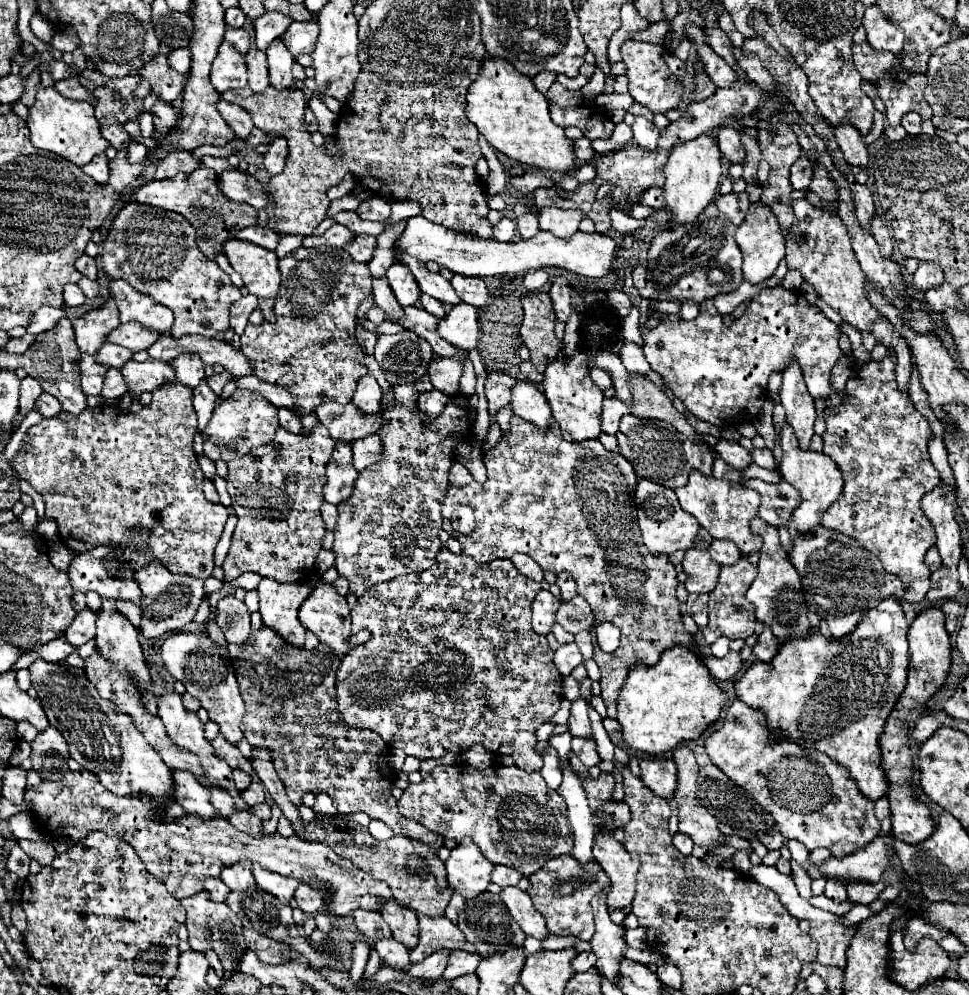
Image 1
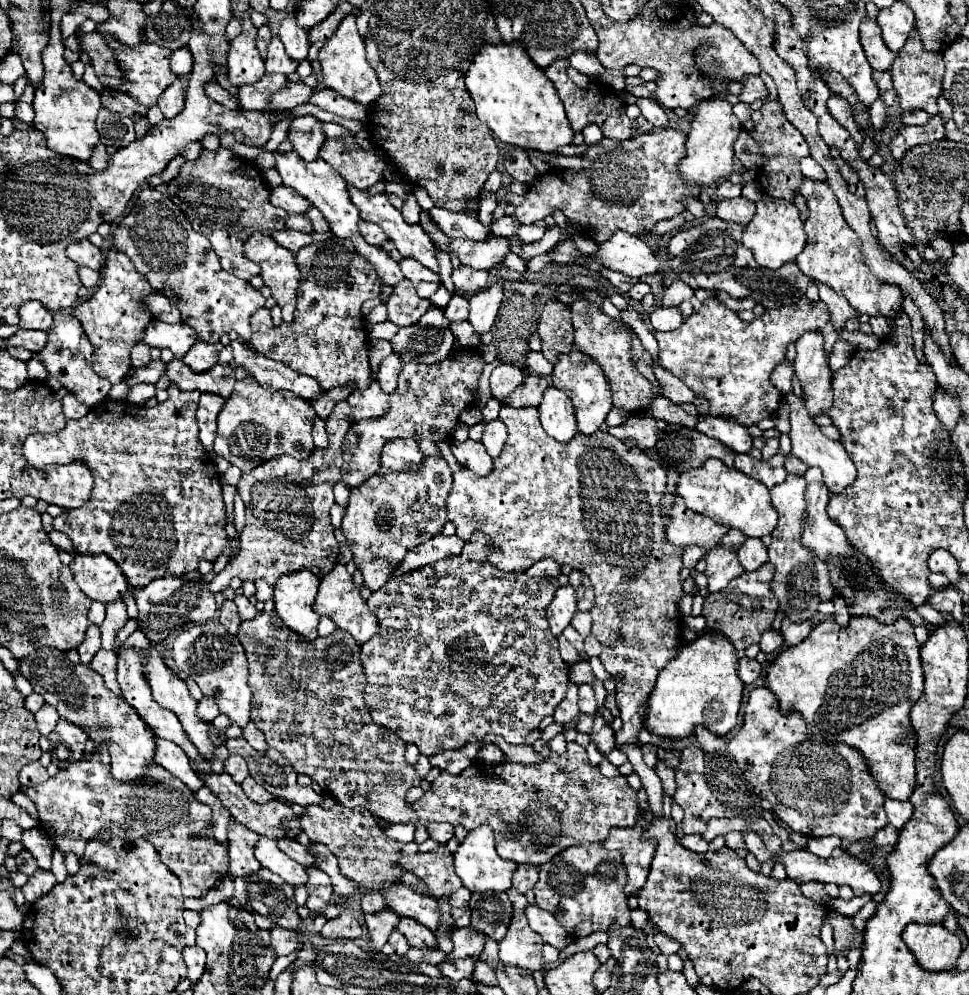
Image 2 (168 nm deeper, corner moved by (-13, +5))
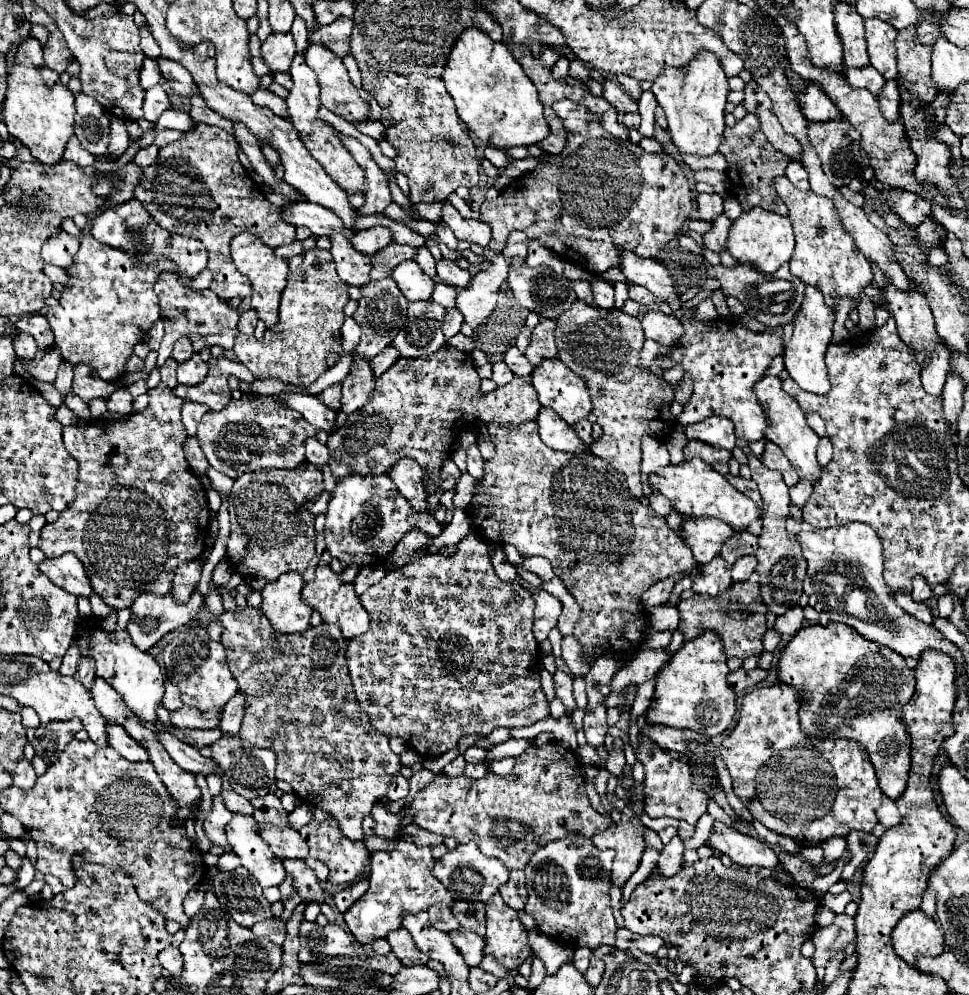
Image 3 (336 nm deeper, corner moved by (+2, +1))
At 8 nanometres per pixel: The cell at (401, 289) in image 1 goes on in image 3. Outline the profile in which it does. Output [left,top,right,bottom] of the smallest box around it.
[392,260,434,302]

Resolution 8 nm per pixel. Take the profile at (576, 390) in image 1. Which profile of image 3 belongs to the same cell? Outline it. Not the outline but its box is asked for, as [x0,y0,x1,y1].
[530,358,592,424]

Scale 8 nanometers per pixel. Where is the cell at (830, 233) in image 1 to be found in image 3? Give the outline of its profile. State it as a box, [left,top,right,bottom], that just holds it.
[774,176,872,308]

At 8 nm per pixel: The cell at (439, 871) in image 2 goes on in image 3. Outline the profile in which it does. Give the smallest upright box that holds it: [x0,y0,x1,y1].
[344,838,454,944]

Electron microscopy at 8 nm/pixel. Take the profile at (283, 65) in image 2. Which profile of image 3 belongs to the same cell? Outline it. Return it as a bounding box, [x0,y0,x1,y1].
[262,32,296,72]

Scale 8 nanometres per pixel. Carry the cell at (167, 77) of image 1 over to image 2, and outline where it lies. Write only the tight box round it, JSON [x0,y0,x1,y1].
[105,38,177,108]

